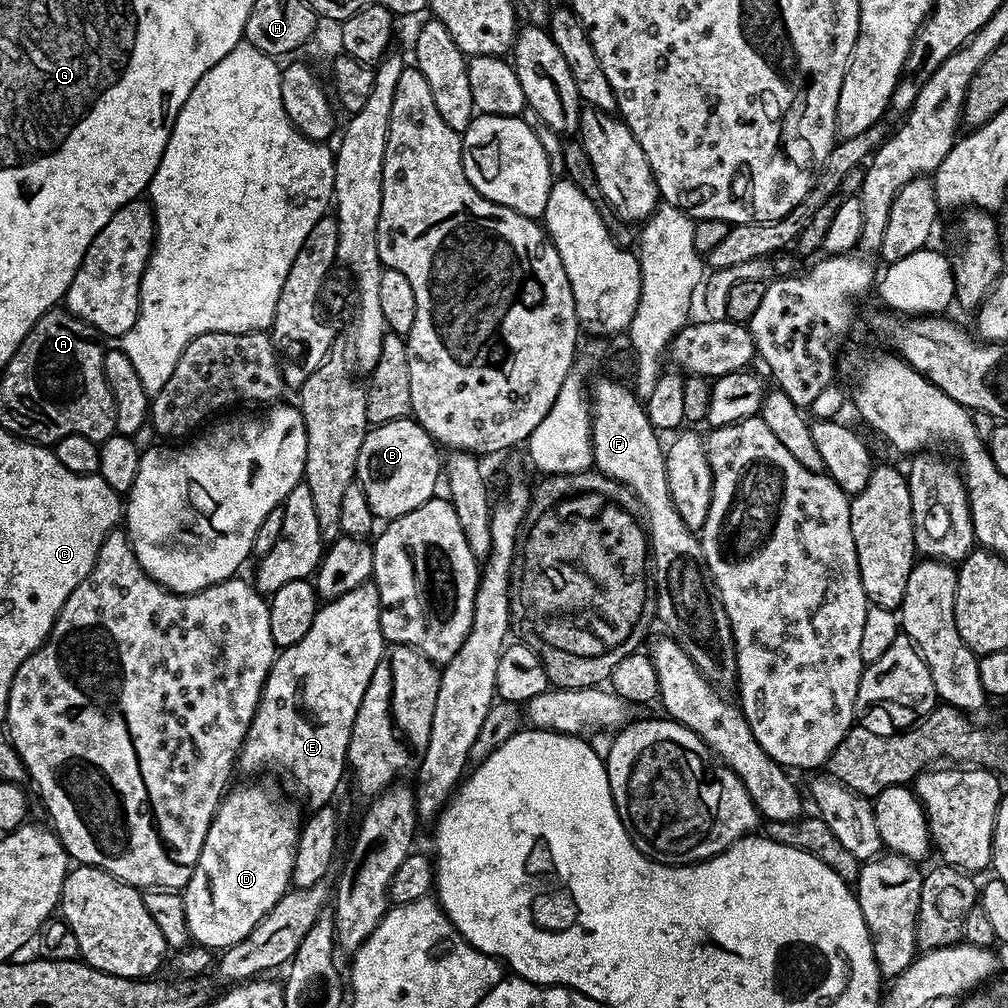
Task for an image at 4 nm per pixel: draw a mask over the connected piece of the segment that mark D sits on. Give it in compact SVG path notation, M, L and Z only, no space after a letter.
M252 784L249 788L234 788L235 787L221 799L218 810L212 816L210 826L206 830L206 838L202 842L202 850L198 854L198 862L196 863L194 874L190 878L190 882L184 889L182 889L188 935L197 945L199 945L199 947L207 948L209 950L223 950L231 946L234 942L246 938L246 934L250 934L250 930L254 930L254 926L258 926L258 922L262 922L264 915L282 899L285 892L289 891L292 883L294 854L296 853L296 847L298 846L298 840L300 838L302 812L300 816L300 808L294 801L283 800L283 798L280 797L279 790L271 788L268 784Z

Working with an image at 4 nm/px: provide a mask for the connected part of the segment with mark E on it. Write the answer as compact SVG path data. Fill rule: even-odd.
M375 583L363 584L354 590L350 590L350 594L342 594L342 598L321 603L316 609L316 617L310 626L310 630L306 630L306 638L302 638L302 642L298 642L294 646L283 649L277 655L274 663L272 663L272 669L266 678L264 689L260 695L260 705L250 722L244 744L240 748L238 757L239 771L285 772L296 783L297 790L308 795L309 805L319 806L329 803L333 799L331 796L335 794L336 787L340 784L340 779L343 776L345 779L346 765L348 763L348 743L350 742L350 734L354 726L354 718L358 714L358 706L362 702L362 694L366 694L366 686L370 686L370 678L374 674L378 662L384 657L385 647L386 641L382 634L382 622L380 621L380 599L378 598L378 590Z

